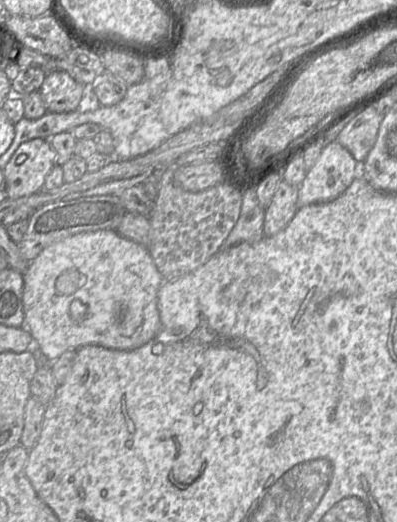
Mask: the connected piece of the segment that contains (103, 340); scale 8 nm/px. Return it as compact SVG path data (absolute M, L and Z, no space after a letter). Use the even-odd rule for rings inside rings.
M116 230L84 232L55 242L44 248L22 274L25 326L50 361L57 360L67 350L87 345L122 351L137 350L162 330L157 297L165 280L147 247L119 235ZM74 300L80 300L88 307L87 317L81 324L70 315L70 305Z

